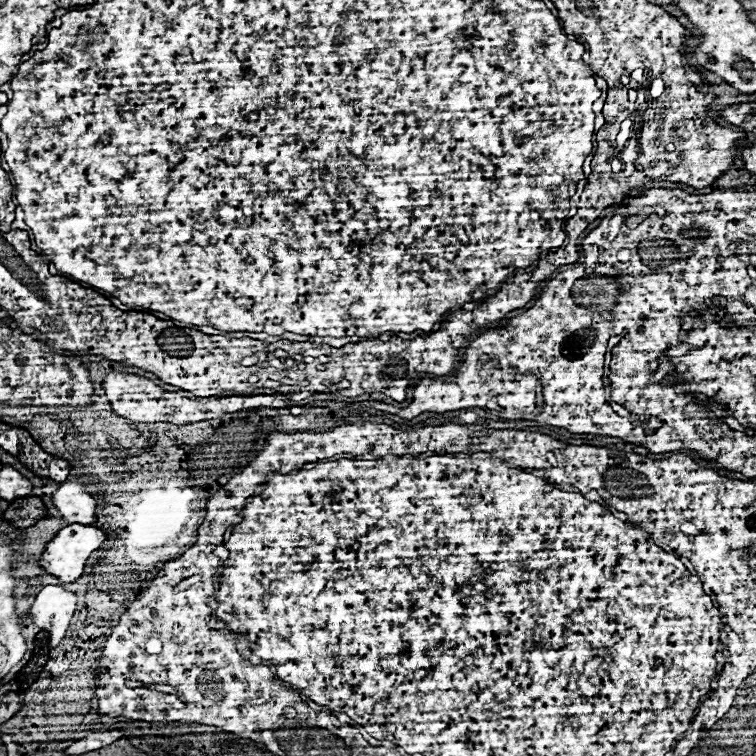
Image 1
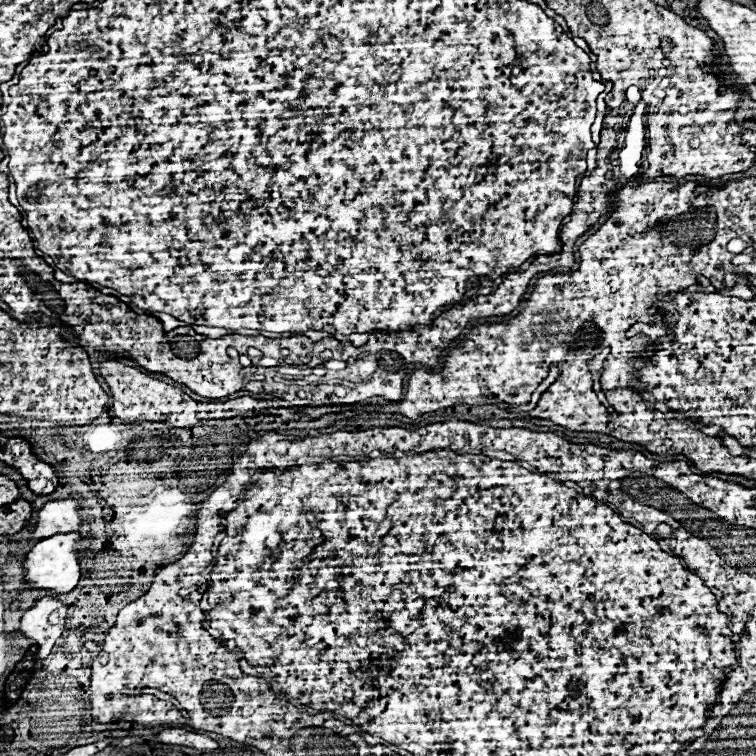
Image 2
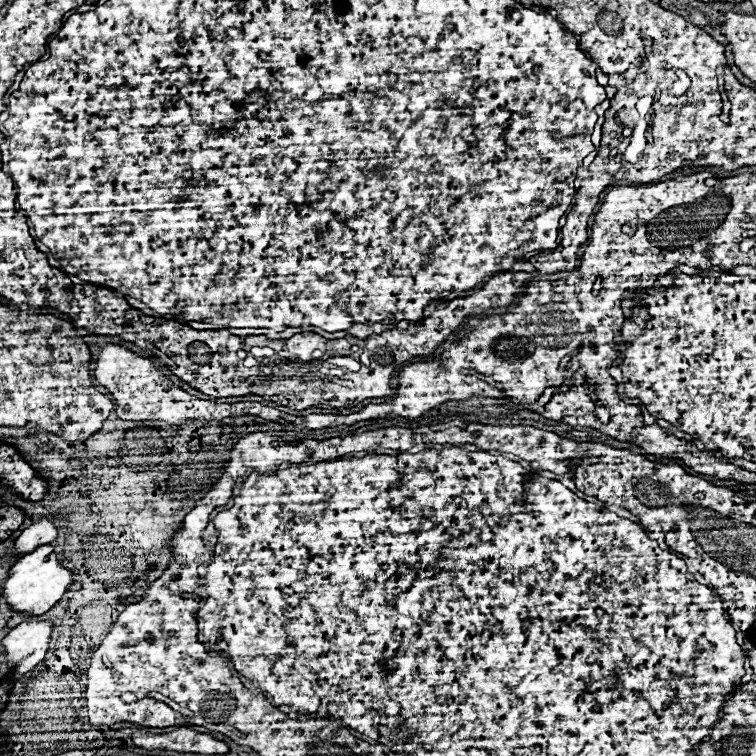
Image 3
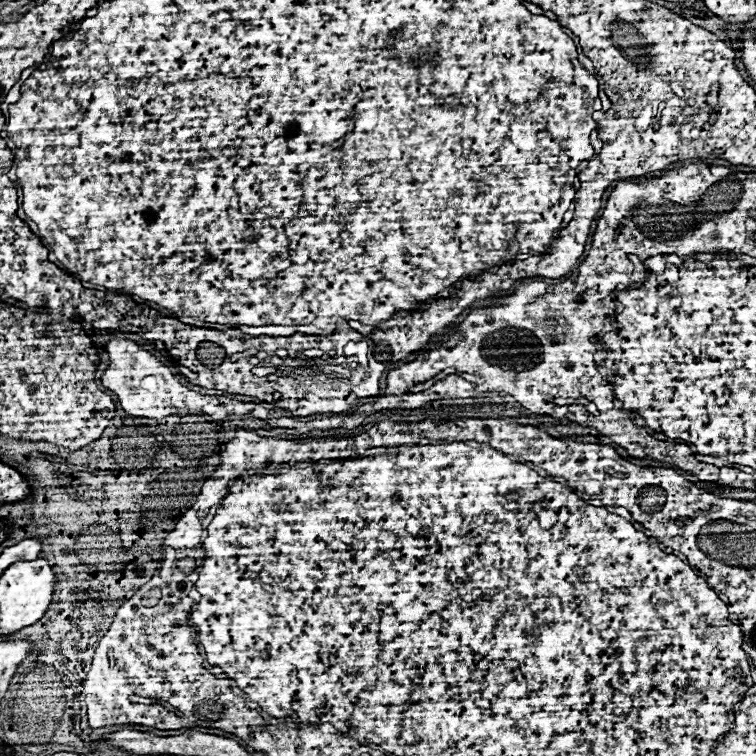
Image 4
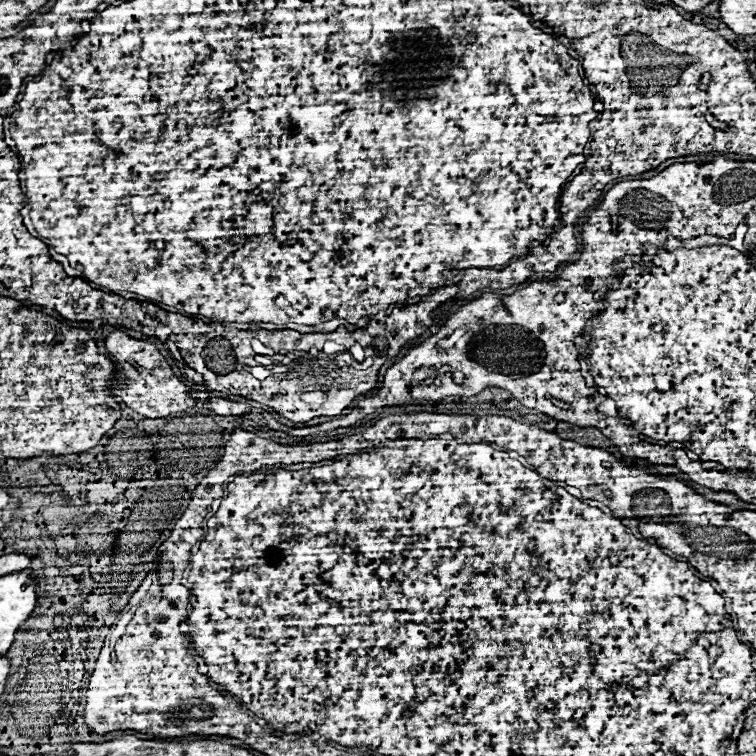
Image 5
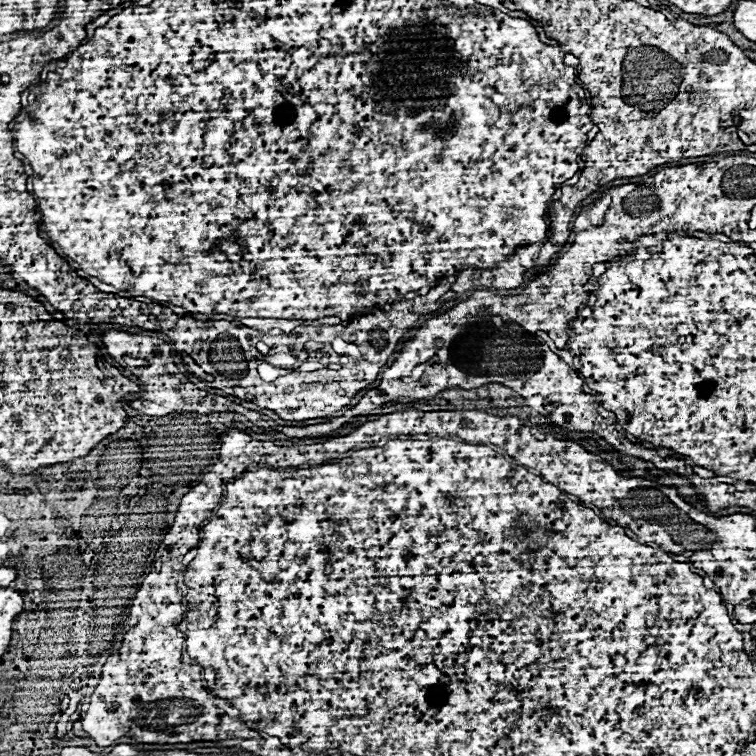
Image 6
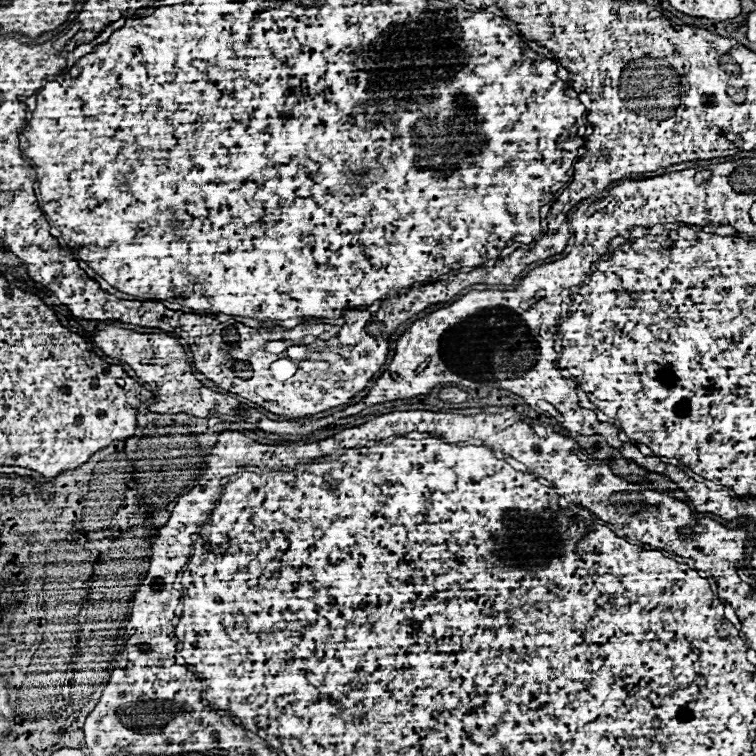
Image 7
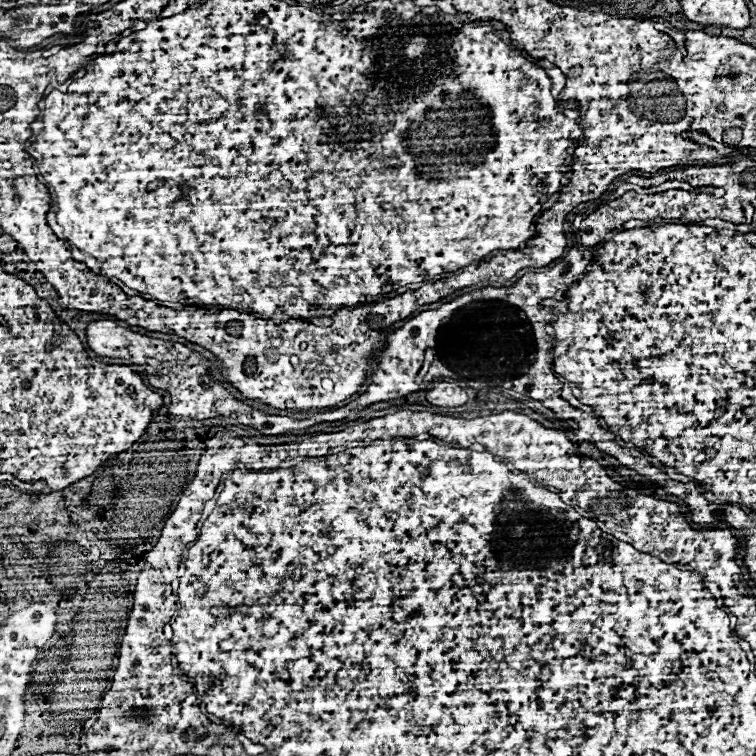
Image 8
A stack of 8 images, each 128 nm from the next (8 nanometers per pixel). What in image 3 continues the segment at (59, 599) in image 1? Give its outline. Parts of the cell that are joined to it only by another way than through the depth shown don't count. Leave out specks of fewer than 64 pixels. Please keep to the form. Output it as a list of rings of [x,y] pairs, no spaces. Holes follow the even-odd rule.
[[[26,620],[8,632],[8,636],[2,640],[2,652],[14,679],[19,679],[44,660],[50,634],[52,624],[38,620]]]

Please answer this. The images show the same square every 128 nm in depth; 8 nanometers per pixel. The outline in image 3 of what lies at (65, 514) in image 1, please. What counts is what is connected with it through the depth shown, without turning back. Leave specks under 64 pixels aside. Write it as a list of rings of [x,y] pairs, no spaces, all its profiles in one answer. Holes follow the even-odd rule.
[[[42,518],[36,524],[22,530],[22,534],[16,540],[16,546],[14,546],[12,554],[14,556],[24,556],[24,552],[34,552],[40,544],[54,542],[56,536],[58,536],[58,528],[54,526],[54,520]]]

